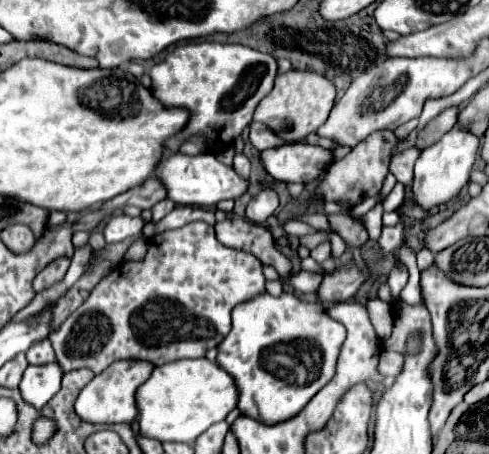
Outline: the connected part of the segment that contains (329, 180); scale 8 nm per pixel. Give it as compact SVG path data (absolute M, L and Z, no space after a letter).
M389 129L371 133L365 141L361 141L349 155L335 161L335 165L327 171L319 187L315 189L315 195L319 201L335 201L335 203L349 203L355 207L357 203L363 203L369 197L377 197L381 193L383 181L389 173L389 161L393 155L393 149L401 143L397 135Z

